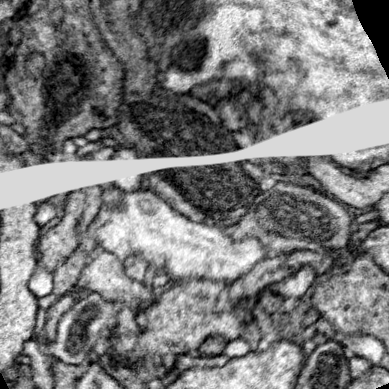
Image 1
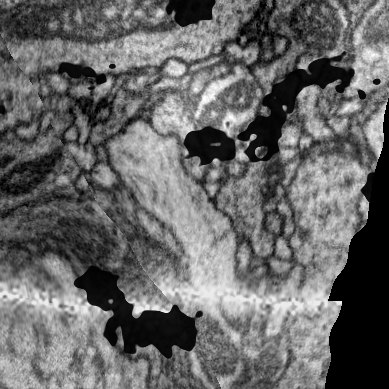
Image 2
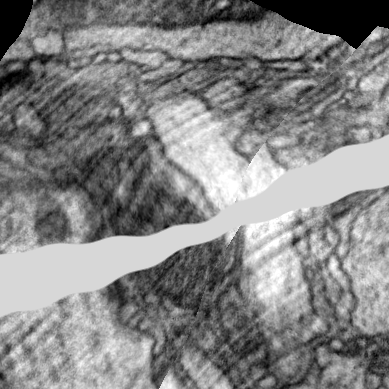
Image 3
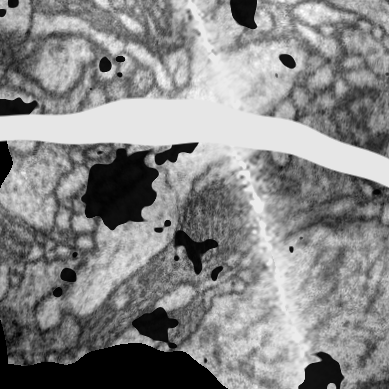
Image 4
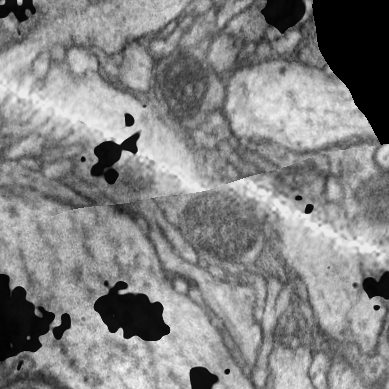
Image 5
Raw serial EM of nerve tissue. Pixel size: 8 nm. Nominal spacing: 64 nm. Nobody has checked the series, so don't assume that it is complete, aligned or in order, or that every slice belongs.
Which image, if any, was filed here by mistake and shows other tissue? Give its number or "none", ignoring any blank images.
none

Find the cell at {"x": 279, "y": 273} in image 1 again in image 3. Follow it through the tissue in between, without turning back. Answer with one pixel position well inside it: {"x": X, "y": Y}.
{"x": 303, "y": 241}

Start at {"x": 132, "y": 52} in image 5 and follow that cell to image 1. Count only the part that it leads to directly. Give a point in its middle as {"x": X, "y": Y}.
{"x": 105, "y": 275}

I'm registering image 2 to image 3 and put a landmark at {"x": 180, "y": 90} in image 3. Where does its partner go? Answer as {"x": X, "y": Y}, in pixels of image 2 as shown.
{"x": 119, "y": 114}

